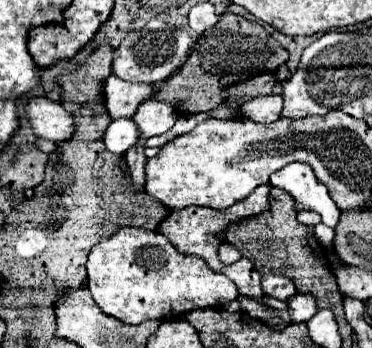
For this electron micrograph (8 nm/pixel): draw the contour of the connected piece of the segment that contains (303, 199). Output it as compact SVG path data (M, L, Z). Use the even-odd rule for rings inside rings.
M289 163L271 175L271 185L287 191L295 199L295 209L317 211L327 227L337 227L339 207L331 199L327 187L317 181L313 169L301 163Z

